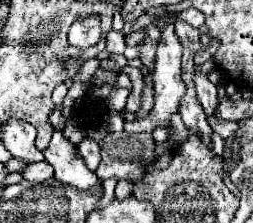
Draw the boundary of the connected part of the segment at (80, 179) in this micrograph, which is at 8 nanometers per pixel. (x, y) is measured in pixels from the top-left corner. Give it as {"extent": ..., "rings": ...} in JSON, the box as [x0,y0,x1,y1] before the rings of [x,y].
{"extent":[43,131,101,191],"rings":[[[61,131],[53,133],[51,143],[43,155],[45,161],[53,165],[57,181],[65,181],[79,191],[93,191],[101,185],[97,175],[87,169],[83,159],[77,155],[77,149],[63,137]]]}

